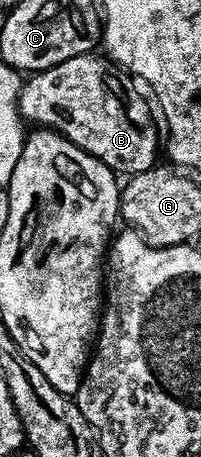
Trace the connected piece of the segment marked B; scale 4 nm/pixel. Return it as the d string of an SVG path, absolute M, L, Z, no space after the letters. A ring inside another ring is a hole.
M90 51L83 55L75 55L63 63L50 69L43 69L34 73L29 82L20 86L17 94L17 112L26 122L34 121L34 126L42 129L52 129L55 133L62 133L75 147L95 155L99 163L103 163L113 173L118 175L132 175L142 173L158 164L157 157L157 129L149 122L149 117L141 108L145 101L136 97L129 90L124 81L122 70L114 65L108 57Z

